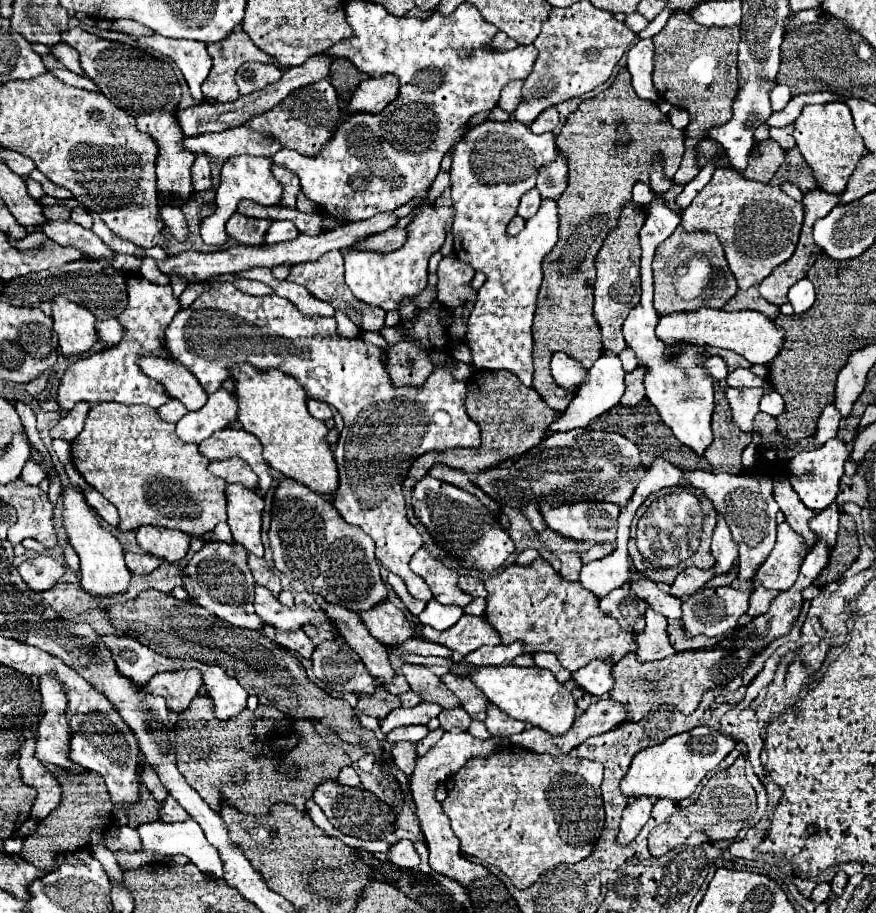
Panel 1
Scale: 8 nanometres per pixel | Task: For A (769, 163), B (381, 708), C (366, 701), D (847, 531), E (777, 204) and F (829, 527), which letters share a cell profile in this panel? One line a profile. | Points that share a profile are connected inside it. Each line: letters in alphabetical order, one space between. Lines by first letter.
A
B C
D
E
F

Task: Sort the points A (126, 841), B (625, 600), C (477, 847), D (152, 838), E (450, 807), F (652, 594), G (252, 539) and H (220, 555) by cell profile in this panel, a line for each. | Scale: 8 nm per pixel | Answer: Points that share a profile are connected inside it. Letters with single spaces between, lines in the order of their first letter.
A
B
C E
D
F
G
H

